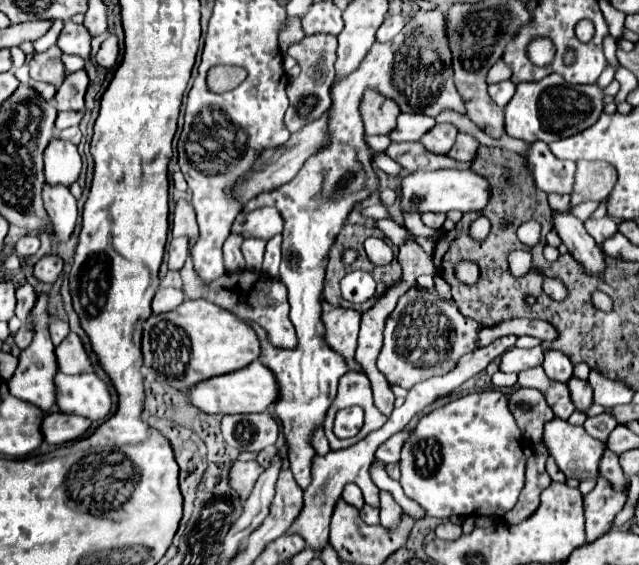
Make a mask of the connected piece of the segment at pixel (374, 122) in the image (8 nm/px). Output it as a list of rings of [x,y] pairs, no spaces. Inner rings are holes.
[[[367,90],[361,98],[361,118],[365,124],[365,134],[391,134],[397,116],[401,114],[399,104],[391,98],[383,98],[377,90]]]

